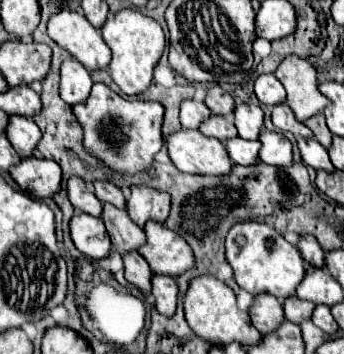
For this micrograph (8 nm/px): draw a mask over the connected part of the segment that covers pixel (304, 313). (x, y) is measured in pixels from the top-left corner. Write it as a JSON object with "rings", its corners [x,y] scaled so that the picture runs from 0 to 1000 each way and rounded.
{"rings":[[[840,839],[828,850],[828,895],[846,907],[846,912],[881,912],[881,907],[898,907],[904,890],[910,890],[910,873],[916,873],[916,856],[904,850],[875,850],[863,839]]]}

